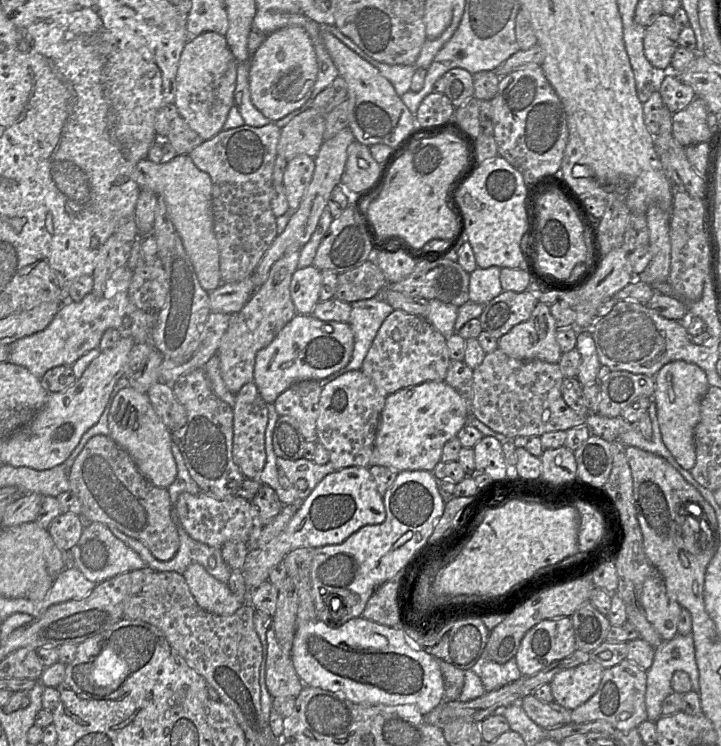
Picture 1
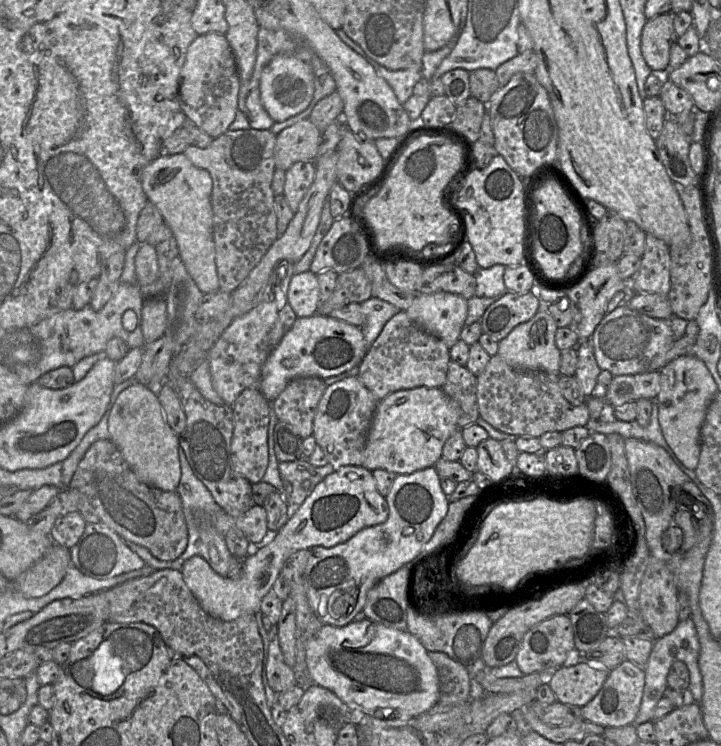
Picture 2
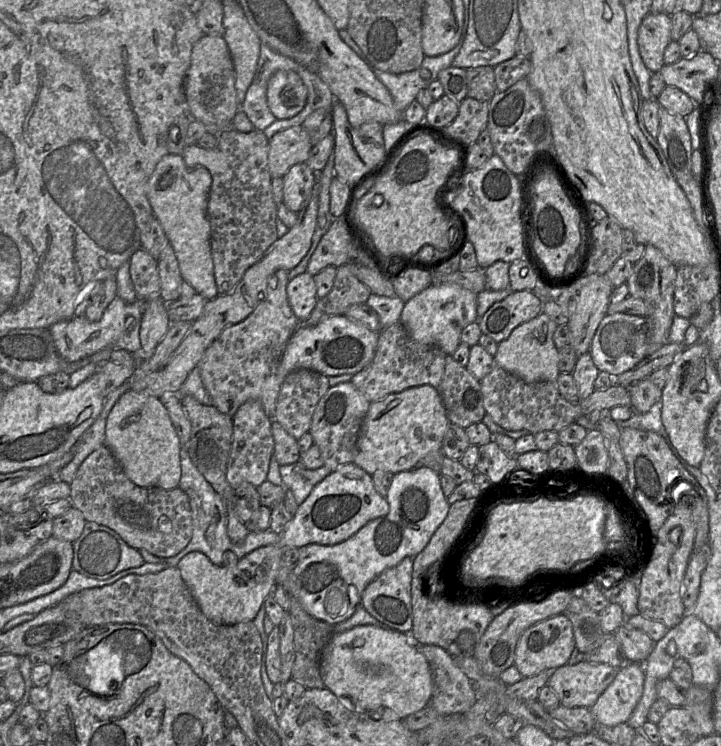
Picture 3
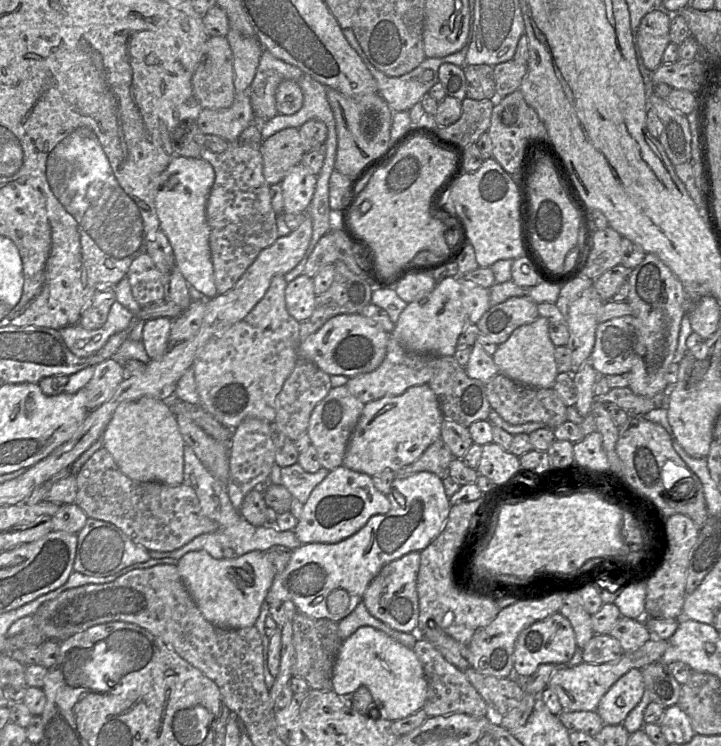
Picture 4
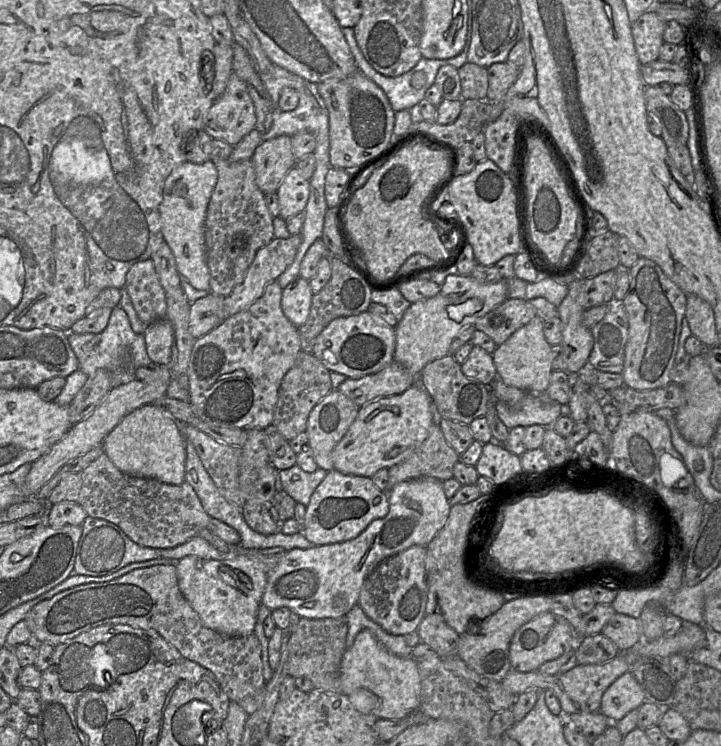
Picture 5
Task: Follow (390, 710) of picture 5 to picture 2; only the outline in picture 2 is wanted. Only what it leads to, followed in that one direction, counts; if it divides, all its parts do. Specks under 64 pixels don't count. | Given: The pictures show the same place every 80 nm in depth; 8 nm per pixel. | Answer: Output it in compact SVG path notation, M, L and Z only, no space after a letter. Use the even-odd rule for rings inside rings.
M369 619L354 620L342 627L323 625L319 632L307 643L306 664L309 674L315 685L331 690L349 706L367 710L370 714L372 714L373 711L377 710L378 708L391 708L394 711L398 711L399 719L410 720L428 711L439 701L439 678L437 668L429 657L428 651L421 644L421 642L407 630L402 631L394 628L389 628L381 623Z

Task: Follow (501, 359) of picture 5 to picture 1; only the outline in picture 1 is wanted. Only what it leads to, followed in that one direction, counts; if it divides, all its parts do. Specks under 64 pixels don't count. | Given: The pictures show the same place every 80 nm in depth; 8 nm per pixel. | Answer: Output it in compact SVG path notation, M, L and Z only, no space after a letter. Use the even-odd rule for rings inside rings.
M538 302L527 321L515 325L498 339L498 348L516 359L559 363L562 352L556 331L550 305Z

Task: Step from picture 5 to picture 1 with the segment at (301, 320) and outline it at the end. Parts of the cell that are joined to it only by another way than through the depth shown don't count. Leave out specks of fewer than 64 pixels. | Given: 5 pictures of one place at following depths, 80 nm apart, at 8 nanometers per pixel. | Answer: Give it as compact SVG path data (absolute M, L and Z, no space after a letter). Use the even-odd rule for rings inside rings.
M313 265L297 269L290 283L290 295L297 314L309 315L320 301L322 274Z

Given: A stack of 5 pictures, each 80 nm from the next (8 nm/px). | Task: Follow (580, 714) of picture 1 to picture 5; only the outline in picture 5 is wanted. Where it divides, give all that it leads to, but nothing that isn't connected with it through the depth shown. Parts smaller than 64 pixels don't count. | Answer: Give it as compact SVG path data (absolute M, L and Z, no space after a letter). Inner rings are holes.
M626 672L604 692L600 712L611 722L617 722L644 702L644 692L636 678L631 672Z

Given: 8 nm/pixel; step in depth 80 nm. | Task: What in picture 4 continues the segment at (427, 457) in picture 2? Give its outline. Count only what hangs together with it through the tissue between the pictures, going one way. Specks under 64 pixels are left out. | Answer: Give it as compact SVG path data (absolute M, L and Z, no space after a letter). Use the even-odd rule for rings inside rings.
M428 384L413 386L402 395L386 396L366 403L342 465L371 477L384 470L397 471L416 461L432 443L441 438L443 420L438 398Z

